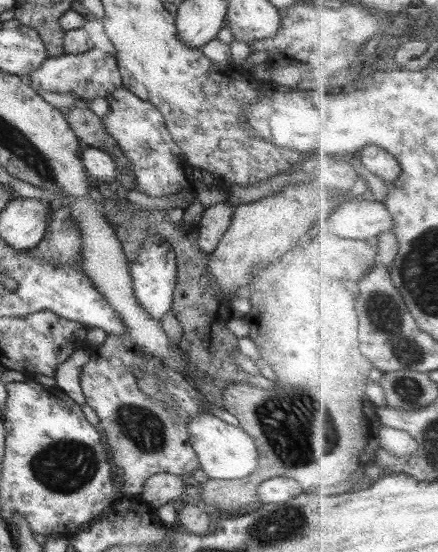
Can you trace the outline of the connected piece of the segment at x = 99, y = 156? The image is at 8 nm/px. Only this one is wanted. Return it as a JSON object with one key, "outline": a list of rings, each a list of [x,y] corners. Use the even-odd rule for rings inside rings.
{"outline":[[[84,145],[81,147],[81,161],[85,165],[85,171],[96,184],[118,180],[117,165],[107,152]]]}

